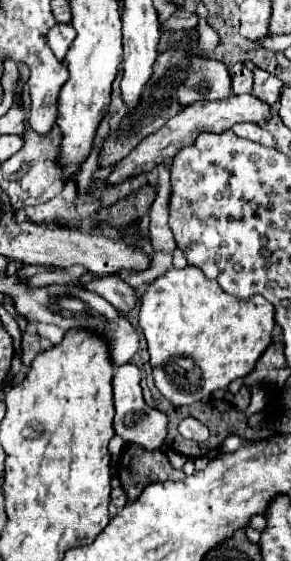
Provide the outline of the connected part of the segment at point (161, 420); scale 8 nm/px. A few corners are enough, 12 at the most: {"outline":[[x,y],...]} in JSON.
{"outline":[[131,363],[113,377],[115,433],[163,449],[169,417],[143,401]]}

